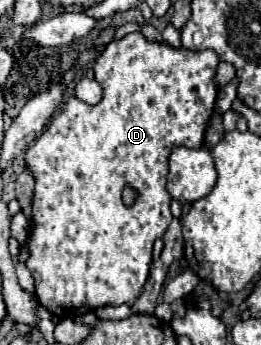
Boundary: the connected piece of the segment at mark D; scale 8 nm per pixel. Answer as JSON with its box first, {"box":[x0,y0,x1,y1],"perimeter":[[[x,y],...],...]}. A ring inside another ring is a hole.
{"box":[25,33,219,319],"perimeter":[[[129,33],[123,39],[117,39],[105,47],[105,51],[95,59],[93,71],[95,79],[103,87],[103,99],[97,105],[87,105],[75,97],[69,97],[65,103],[65,109],[49,121],[45,127],[43,135],[35,139],[35,143],[29,147],[25,153],[25,163],[29,173],[35,179],[35,197],[33,197],[33,227],[29,229],[29,249],[31,257],[27,259],[27,267],[35,279],[35,295],[39,297],[39,303],[59,319],[67,317],[77,317],[89,311],[95,311],[105,305],[133,305],[135,299],[139,297],[147,277],[149,277],[149,267],[151,267],[151,249],[157,237],[163,237],[167,231],[167,225],[171,223],[171,195],[165,189],[167,183],[167,171],[169,171],[169,155],[175,147],[203,147],[203,137],[209,125],[209,119],[215,111],[215,101],[217,101],[217,83],[215,83],[215,71],[219,65],[219,57],[213,49],[203,49],[203,51],[189,51],[185,47],[171,47],[167,43],[159,41],[147,41],[141,33]],[[125,187],[133,187],[137,197],[133,205],[125,205],[121,199],[121,193]]]}

